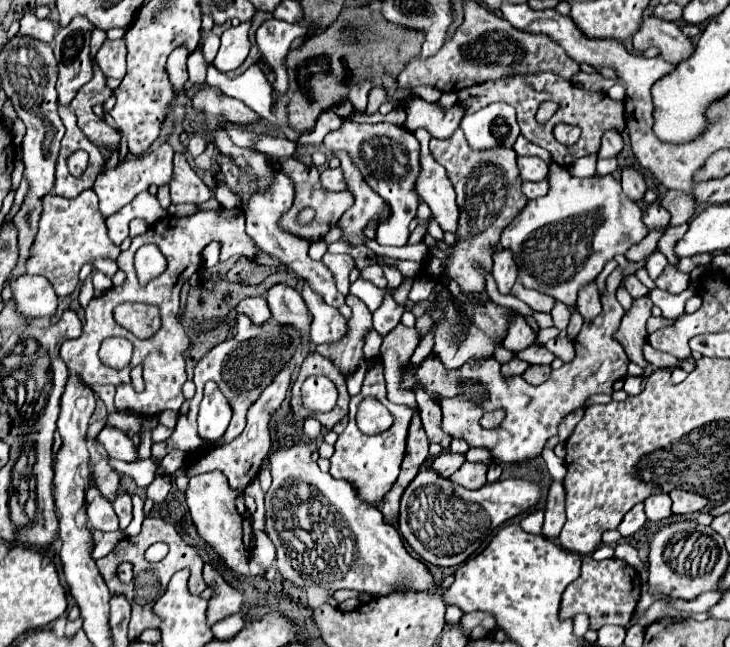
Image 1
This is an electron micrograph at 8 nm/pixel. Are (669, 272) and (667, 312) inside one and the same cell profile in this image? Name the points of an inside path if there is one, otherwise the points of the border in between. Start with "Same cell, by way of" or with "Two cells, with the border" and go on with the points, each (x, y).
Two cells, with the border (657, 287), (661, 290), (671, 292), (671, 294), (680, 294), (690, 286), (690, 283), (692, 283)

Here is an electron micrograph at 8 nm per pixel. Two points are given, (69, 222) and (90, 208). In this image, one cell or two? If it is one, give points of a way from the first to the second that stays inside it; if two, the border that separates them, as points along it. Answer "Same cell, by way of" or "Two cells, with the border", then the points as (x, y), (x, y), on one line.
Same cell, by way of (80, 216)

